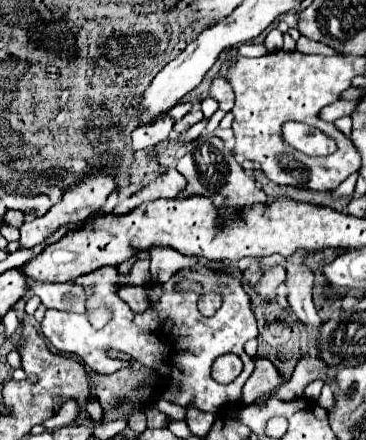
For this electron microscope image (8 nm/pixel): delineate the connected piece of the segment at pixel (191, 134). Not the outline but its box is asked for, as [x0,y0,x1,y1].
[179,120,206,142]

